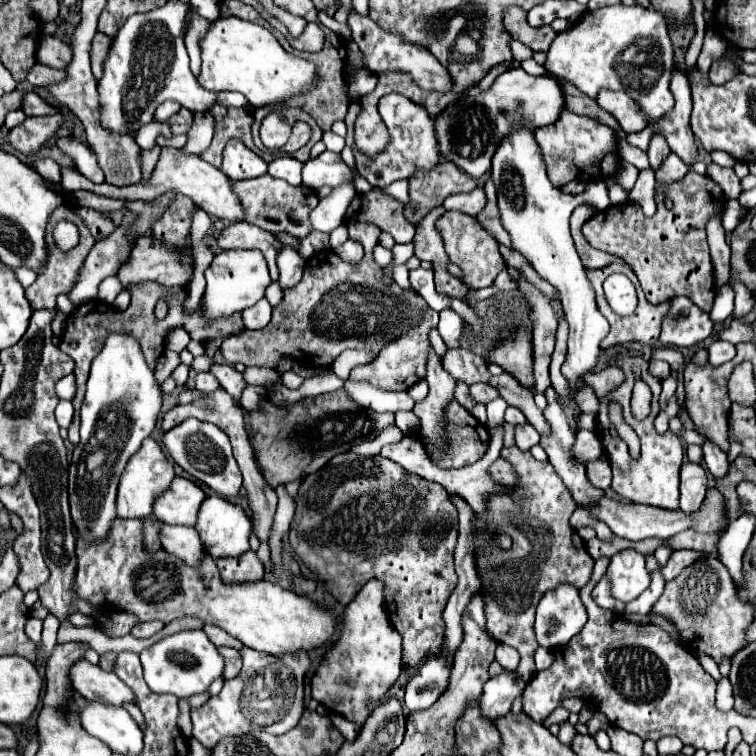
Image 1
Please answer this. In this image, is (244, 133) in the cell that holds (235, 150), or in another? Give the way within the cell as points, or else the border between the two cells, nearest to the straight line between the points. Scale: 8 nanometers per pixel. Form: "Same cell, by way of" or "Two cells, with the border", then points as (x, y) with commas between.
Two cells, with the border (220, 168), (222, 165), (223, 149), (234, 138), (243, 141), (249, 149), (252, 149), (268, 164)

